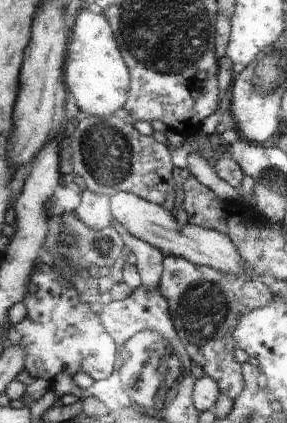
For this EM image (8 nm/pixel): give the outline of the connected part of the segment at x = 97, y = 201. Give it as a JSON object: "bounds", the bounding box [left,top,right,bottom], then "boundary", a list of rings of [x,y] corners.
{"bounds":[75,192,115,228],"boundary":[[[83,192],[81,194],[81,206],[75,210],[75,216],[81,218],[83,224],[89,228],[109,228],[115,222],[113,208],[111,208],[111,198],[109,196],[99,196],[95,192]]]}

